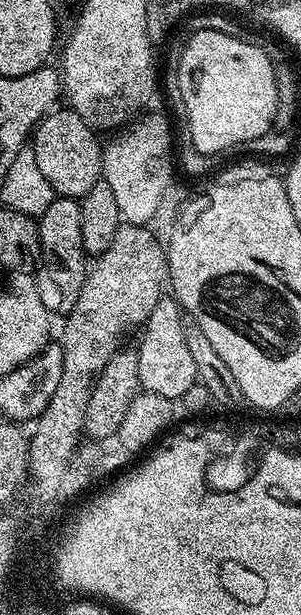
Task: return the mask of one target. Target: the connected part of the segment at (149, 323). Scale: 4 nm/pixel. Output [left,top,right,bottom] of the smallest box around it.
[136,295,197,402]

